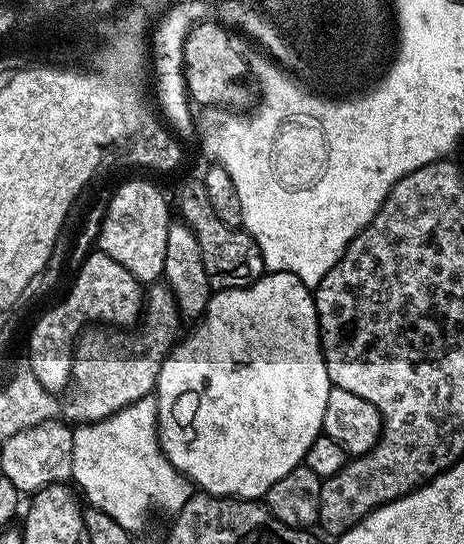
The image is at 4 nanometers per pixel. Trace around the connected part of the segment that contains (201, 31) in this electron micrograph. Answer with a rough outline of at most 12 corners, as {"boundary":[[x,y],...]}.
{"boundary":[[206,19],[183,47],[186,90],[200,107],[244,111],[248,63]]}

